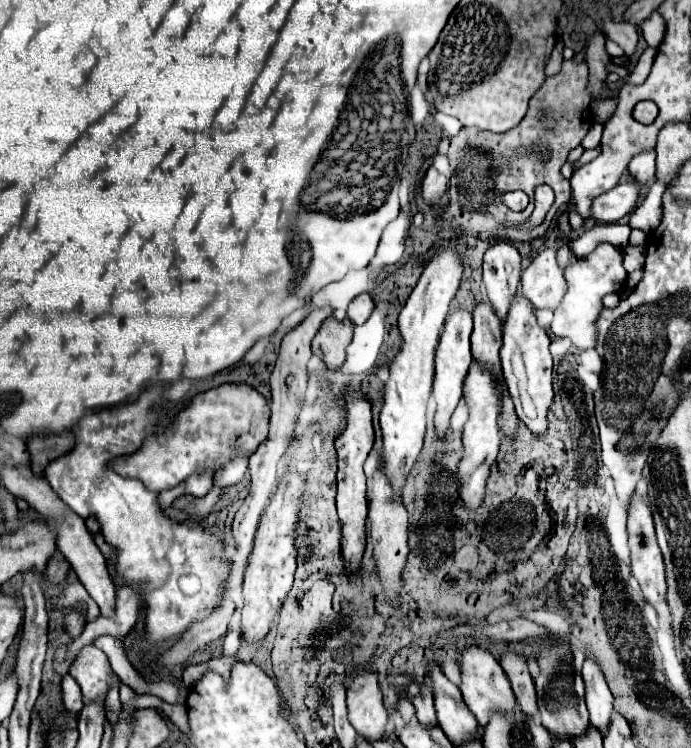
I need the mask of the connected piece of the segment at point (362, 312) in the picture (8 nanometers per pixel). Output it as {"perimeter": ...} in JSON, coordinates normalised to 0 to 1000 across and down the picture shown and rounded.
{"perimeter":[[[518,393],[507,409],[504,409],[504,425],[512,430],[512,433],[527,433],[535,420],[541,414],[541,404],[538,404],[538,396],[535,393]]]}

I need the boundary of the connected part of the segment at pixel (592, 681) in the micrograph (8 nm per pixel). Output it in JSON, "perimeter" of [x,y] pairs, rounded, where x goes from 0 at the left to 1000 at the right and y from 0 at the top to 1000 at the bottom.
{"perimeter":[[[857,877],[848,880],[848,885],[845,885],[842,906],[845,906],[845,917],[848,917],[848,947],[854,952],[854,968],[865,979],[874,979],[883,968],[889,933],[886,933],[886,925],[880,922],[874,901],[868,898],[868,893]]]}

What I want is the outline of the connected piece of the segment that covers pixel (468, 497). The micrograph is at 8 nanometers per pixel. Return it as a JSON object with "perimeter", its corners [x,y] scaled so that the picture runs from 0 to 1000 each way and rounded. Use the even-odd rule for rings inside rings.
{"perimeter":[[[683,484],[677,503],[669,516],[669,532],[677,543],[677,561],[671,567],[669,591],[671,591],[671,610],[663,620],[663,642],[666,642],[666,668],[671,679],[686,682],[698,674],[703,660],[703,644],[709,636],[709,623],[721,610],[721,599],[726,591],[726,580],[721,578],[721,551],[724,551],[724,513],[715,508],[712,500],[700,497],[689,484]]]}

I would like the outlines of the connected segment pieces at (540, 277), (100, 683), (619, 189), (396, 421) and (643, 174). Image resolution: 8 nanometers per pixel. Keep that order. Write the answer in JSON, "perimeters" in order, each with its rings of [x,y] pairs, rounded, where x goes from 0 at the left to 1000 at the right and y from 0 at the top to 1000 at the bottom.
{"perimeters":[[[[790,332],[770,348],[770,353],[755,364],[750,390],[767,401],[773,412],[810,409],[819,390],[819,374],[808,358],[805,334]]],[[[133,861],[119,866],[119,874],[113,874],[107,888],[101,890],[101,904],[113,912],[122,941],[136,939],[142,933],[151,936],[159,917],[171,912],[156,885],[156,877]]],[[[912,241],[909,246],[894,246],[883,257],[860,267],[854,278],[854,291],[863,297],[874,297],[874,299],[894,297],[897,291],[903,291],[920,278],[923,262],[926,262],[926,251],[918,241]]],[[[640,337],[611,364],[602,385],[588,401],[579,422],[576,441],[582,449],[582,463],[570,481],[564,484],[564,505],[556,513],[556,543],[550,548],[550,572],[553,572],[553,634],[564,642],[570,660],[582,660],[588,636],[596,628],[608,602],[611,586],[616,578],[616,548],[625,527],[628,505],[628,465],[634,460],[643,425],[651,414],[651,404],[660,396],[669,372],[669,348],[660,337]]],[[[946,201],[918,209],[915,217],[909,219],[909,230],[923,246],[938,246],[946,238],[946,227],[949,227],[949,203]]]]}

